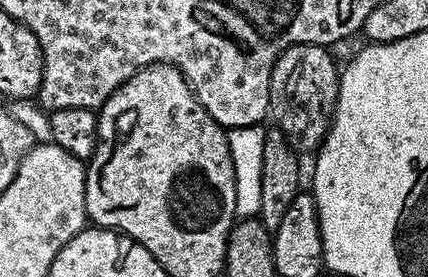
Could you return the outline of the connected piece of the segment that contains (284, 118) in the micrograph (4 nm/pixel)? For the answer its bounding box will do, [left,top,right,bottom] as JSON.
[268,44,339,151]

